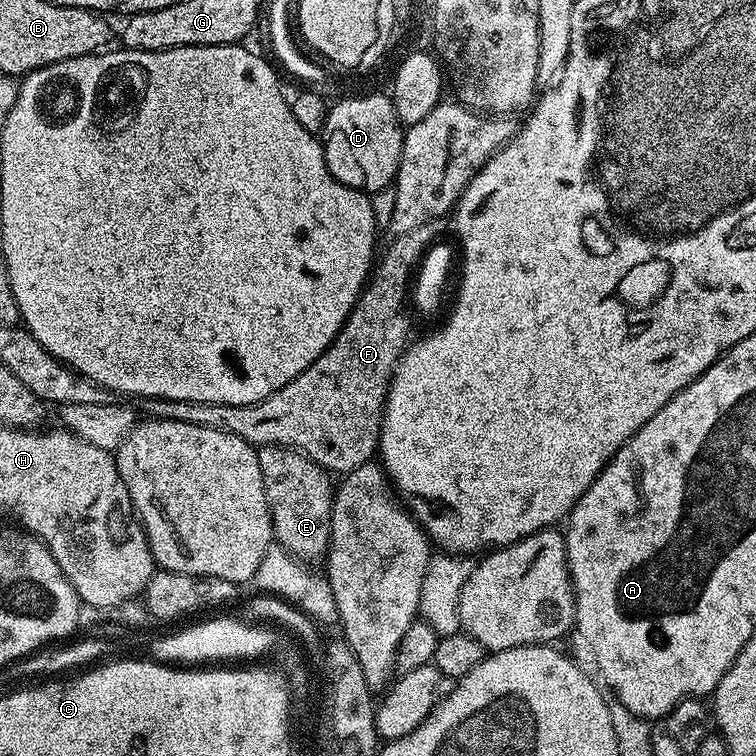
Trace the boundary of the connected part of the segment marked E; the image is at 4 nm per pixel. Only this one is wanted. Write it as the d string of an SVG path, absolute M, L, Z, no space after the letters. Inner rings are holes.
M261 444L256 453L272 515L275 543L300 561L323 561L332 537L333 477L309 456L295 448L287 448L285 444Z

